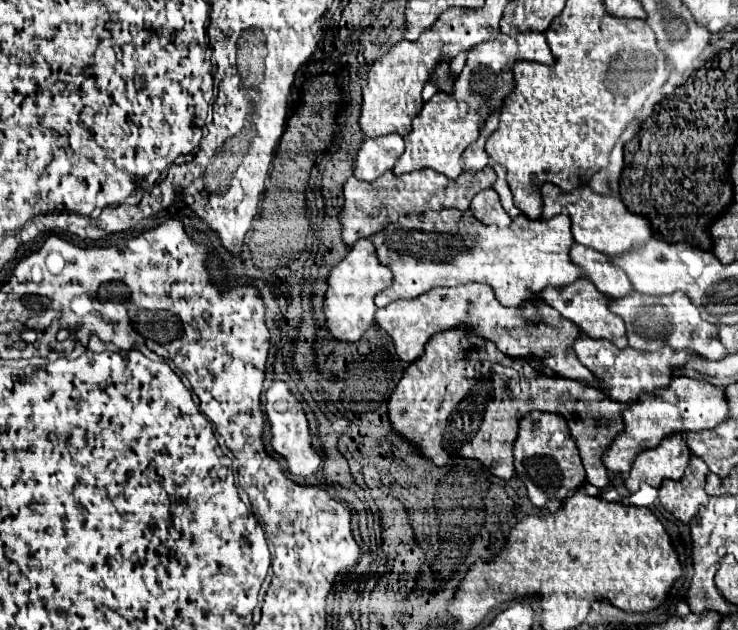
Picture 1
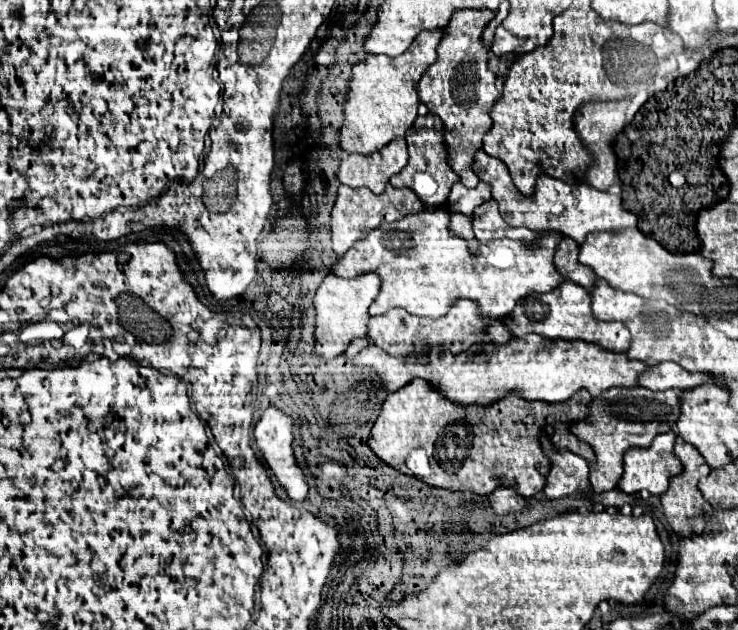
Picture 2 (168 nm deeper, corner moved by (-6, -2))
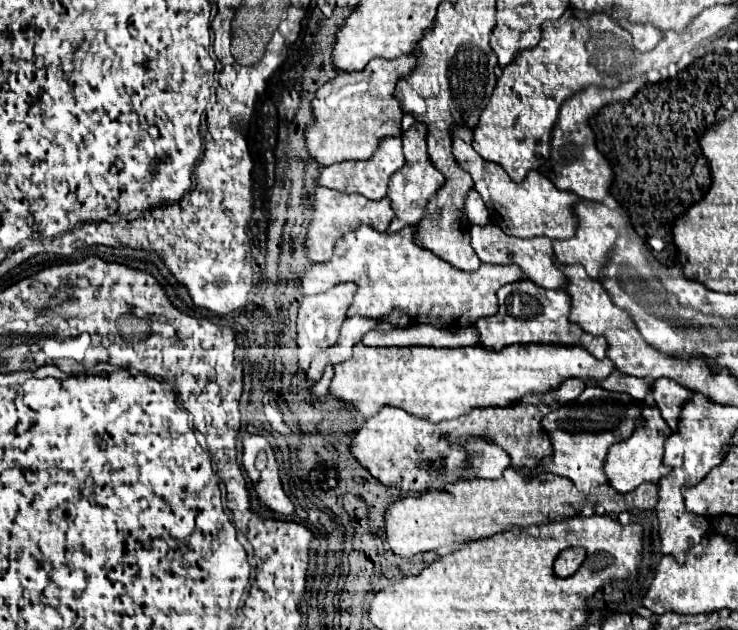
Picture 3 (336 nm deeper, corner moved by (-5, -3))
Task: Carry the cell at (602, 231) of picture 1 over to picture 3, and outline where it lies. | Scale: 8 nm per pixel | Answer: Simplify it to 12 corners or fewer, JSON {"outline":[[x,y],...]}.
{"outline":[[451,130],[493,224],[517,238],[571,238],[581,200],[537,170],[521,184]]}

